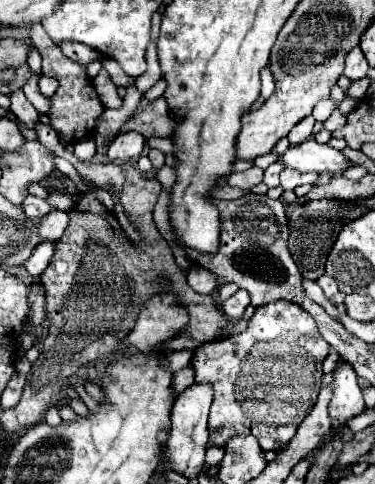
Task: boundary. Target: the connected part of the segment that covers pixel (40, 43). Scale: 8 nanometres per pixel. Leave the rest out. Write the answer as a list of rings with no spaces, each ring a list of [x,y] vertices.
[[[40,25],[30,27],[32,33],[32,43],[38,47],[42,58],[42,71],[44,75],[54,77],[59,85],[58,91],[50,97],[52,111],[50,111],[50,121],[52,127],[62,133],[62,137],[72,143],[74,139],[82,139],[90,133],[90,127],[97,122],[98,117],[102,115],[104,105],[100,103],[98,95],[92,84],[92,79],[86,75],[86,67],[80,63],[74,63],[71,59],[62,53],[62,49],[52,39],[46,35],[46,31]]]

